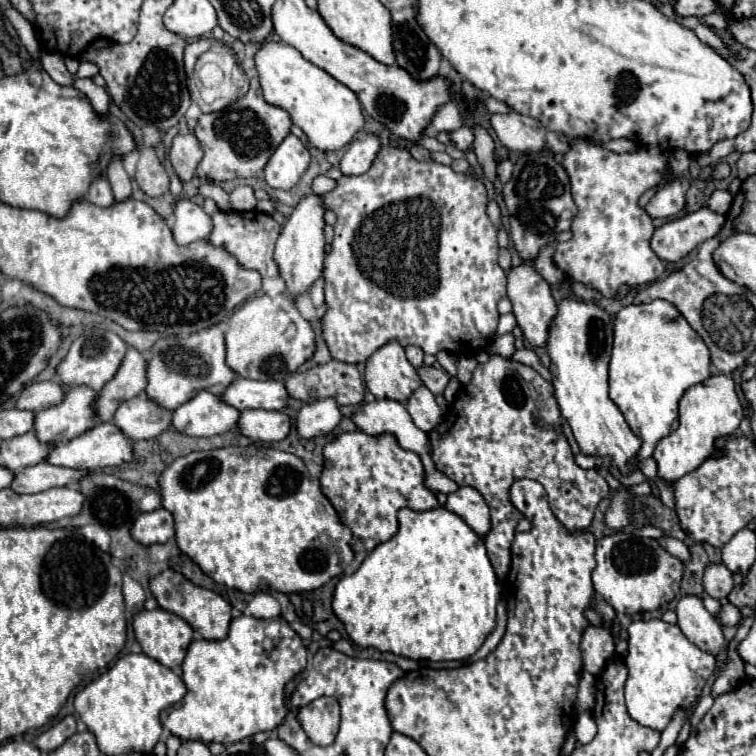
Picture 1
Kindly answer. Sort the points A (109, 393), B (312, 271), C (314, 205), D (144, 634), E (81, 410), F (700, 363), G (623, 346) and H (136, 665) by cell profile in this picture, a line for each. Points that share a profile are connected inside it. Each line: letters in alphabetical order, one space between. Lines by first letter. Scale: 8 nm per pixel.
A
B C
D
E
F G
H

